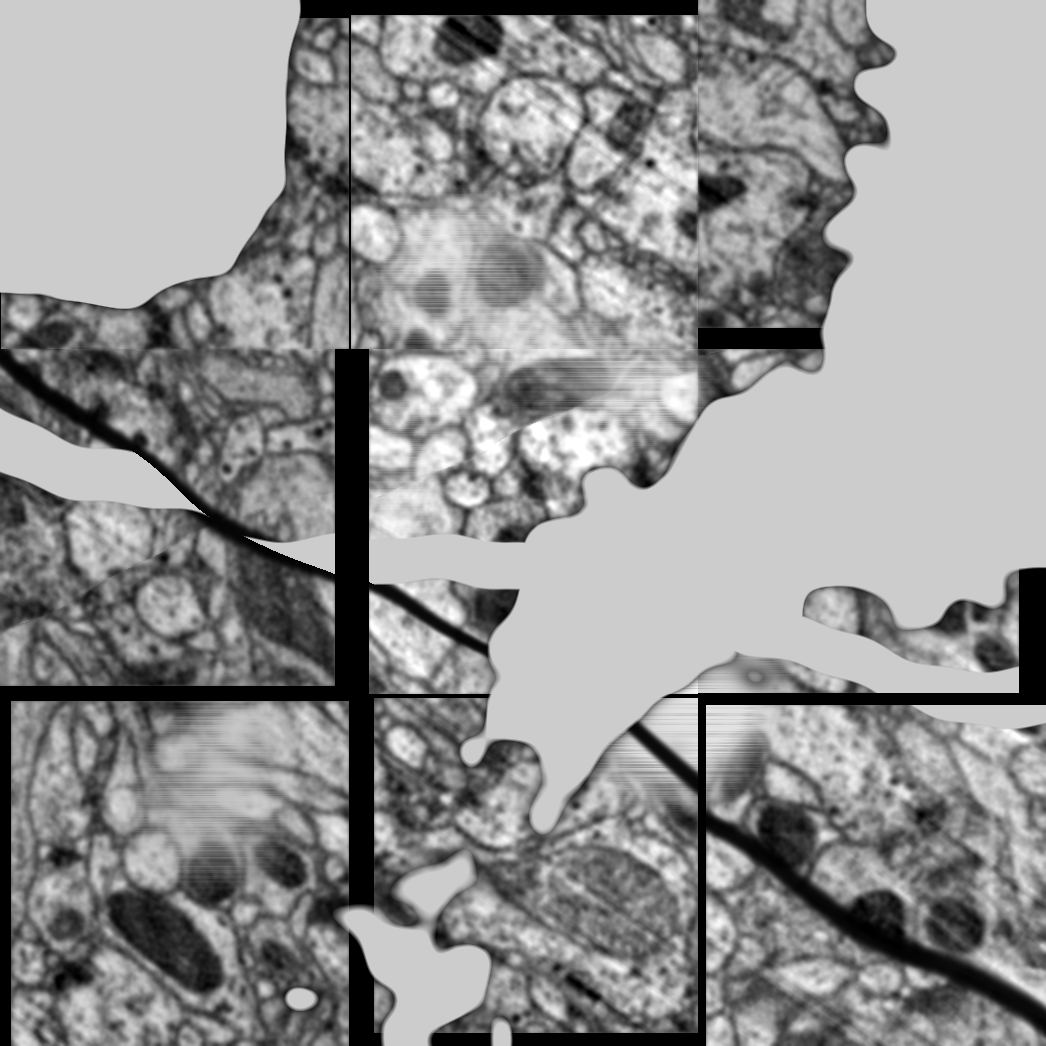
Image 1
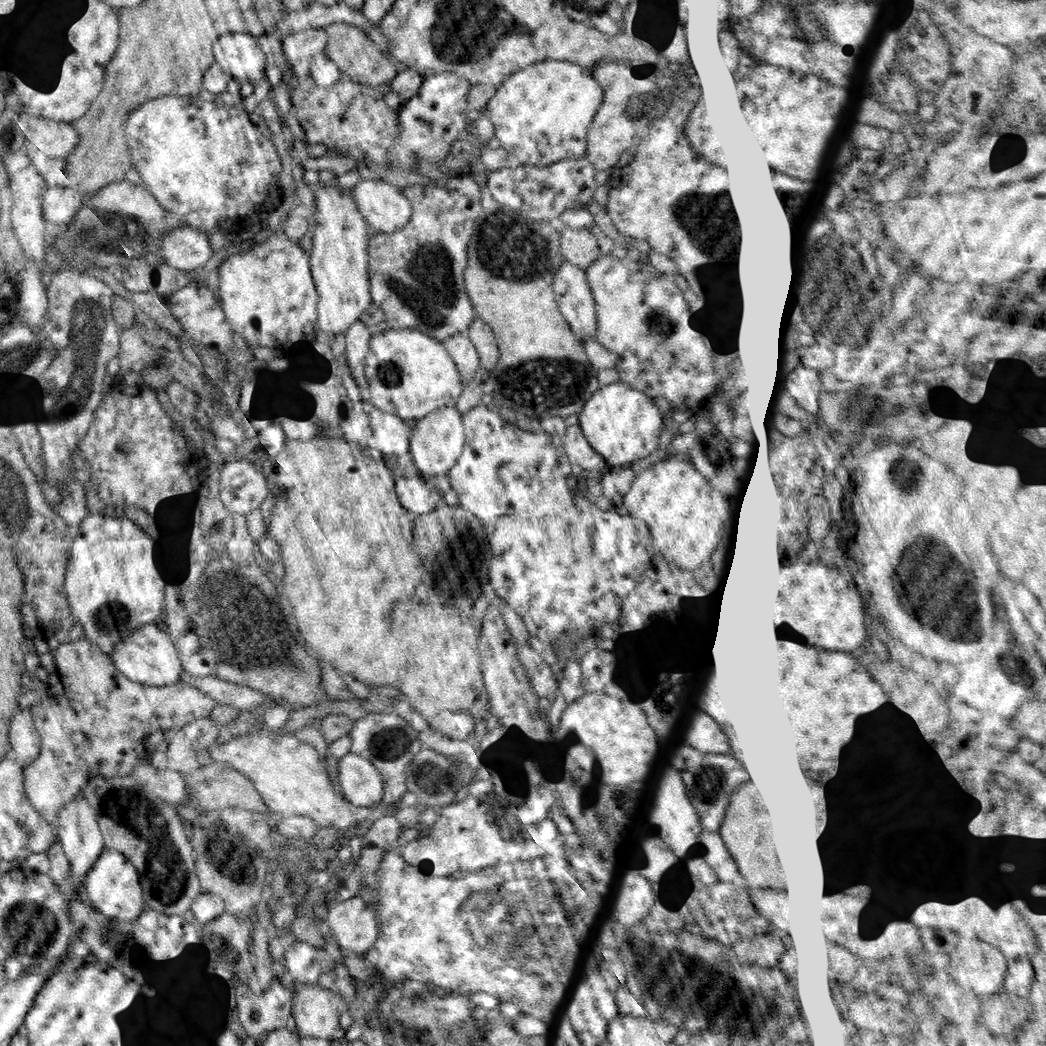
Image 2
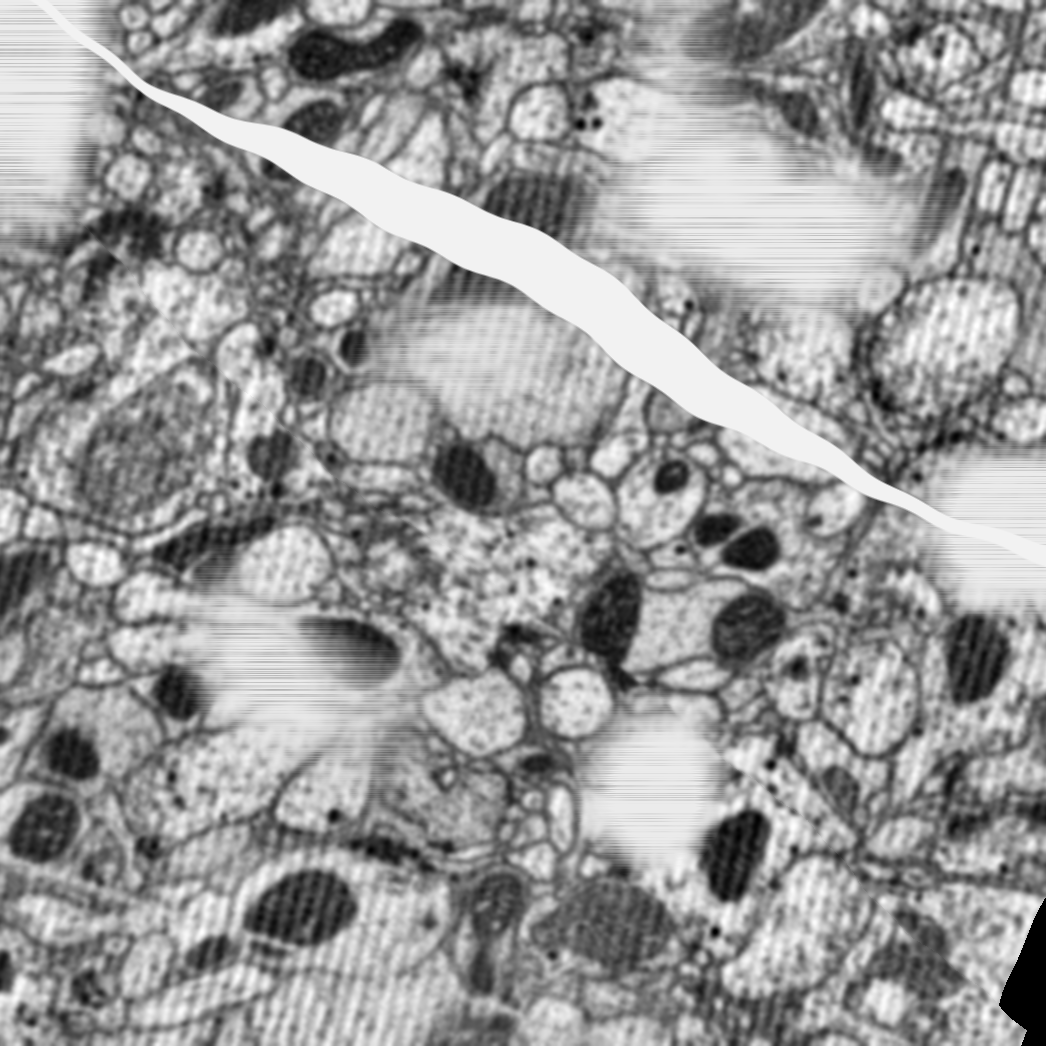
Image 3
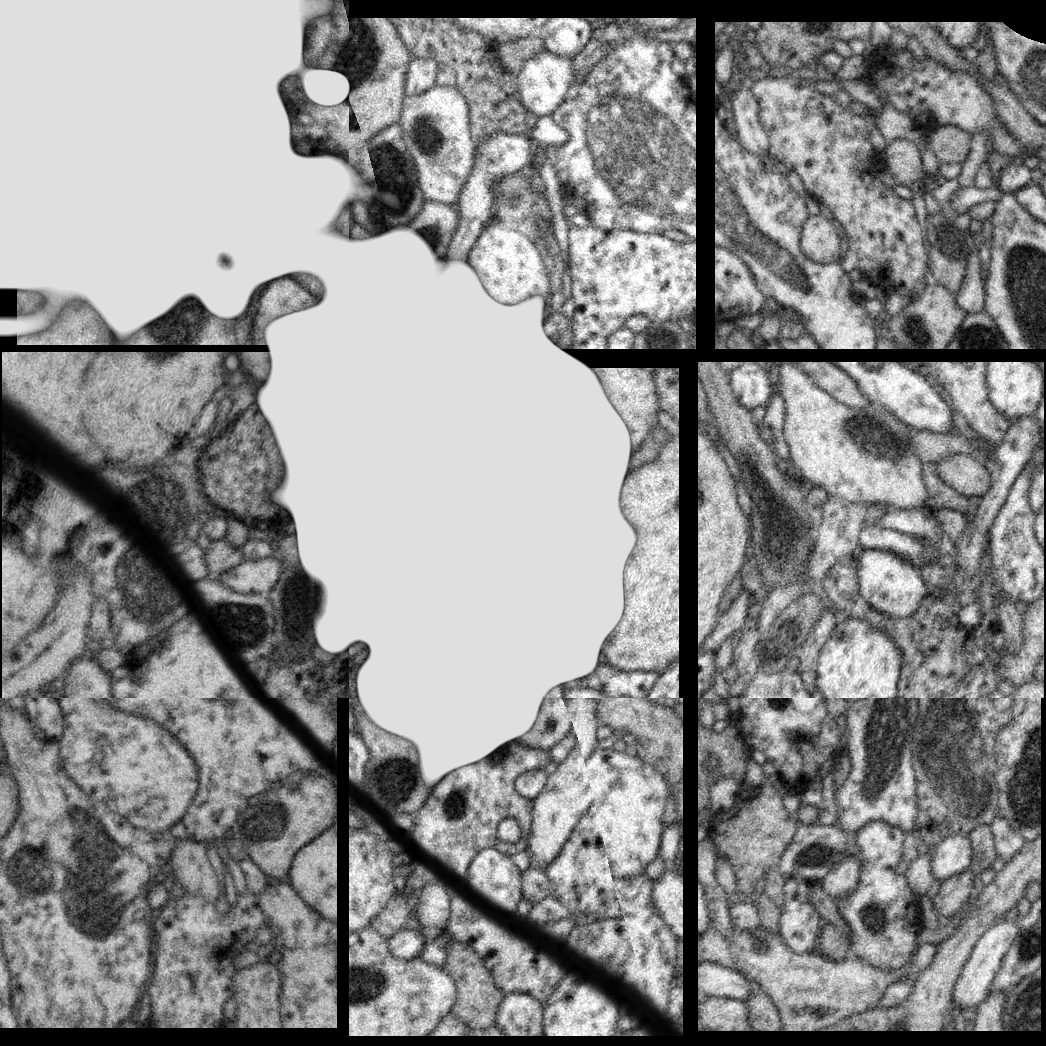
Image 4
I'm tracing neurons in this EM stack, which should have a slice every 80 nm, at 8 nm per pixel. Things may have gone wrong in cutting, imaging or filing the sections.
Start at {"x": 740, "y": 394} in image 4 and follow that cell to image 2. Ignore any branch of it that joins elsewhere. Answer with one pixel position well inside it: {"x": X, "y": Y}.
{"x": 361, "y": 784}

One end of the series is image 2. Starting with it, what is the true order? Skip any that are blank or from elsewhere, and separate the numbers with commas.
2, 3, 1, 4

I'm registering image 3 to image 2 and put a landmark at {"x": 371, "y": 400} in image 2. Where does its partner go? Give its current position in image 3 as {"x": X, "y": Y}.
{"x": 649, "y": 450}

